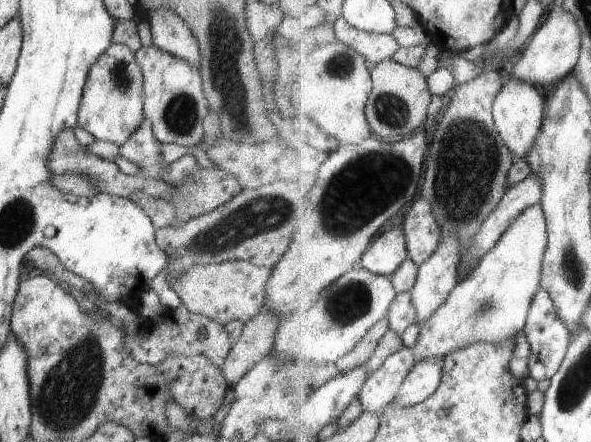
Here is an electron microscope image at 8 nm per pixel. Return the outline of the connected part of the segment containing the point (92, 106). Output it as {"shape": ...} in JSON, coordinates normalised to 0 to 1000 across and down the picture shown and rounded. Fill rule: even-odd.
{"shape":[[[190,100],[152,152],[139,224],[132,242],[130,283],[146,292],[159,314],[206,333],[210,319],[237,292],[244,274],[240,229],[240,156],[228,115],[210,100]]]}

